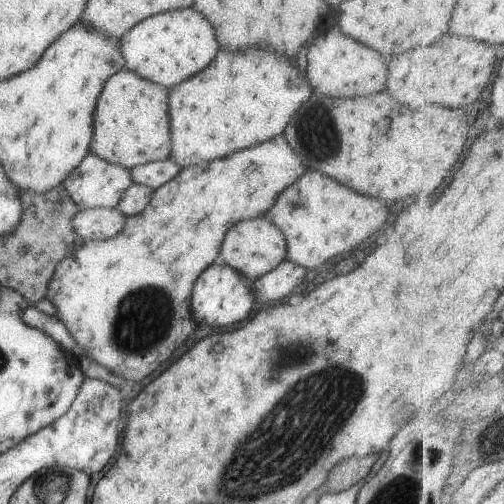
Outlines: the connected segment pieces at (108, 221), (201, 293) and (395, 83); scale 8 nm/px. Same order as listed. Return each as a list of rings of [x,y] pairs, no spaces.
[[[116,208],[80,209],[71,219],[71,228],[83,241],[112,238],[123,228],[126,216]]]
[[[212,263],[193,282],[188,304],[193,324],[223,328],[245,319],[255,301],[250,280],[229,266]]]
[[[447,34],[441,42],[433,46],[421,46],[397,54],[389,62],[387,70],[387,92],[411,110],[421,104],[441,104],[449,108],[465,108],[477,102],[493,79],[495,70],[495,50],[489,44],[459,38]]]

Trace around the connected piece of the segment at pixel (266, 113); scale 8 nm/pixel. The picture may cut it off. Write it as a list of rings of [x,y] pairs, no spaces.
[[[247,48],[241,52],[217,50],[215,58],[205,66],[205,69],[168,90],[167,116],[170,142],[168,159],[179,168],[187,168],[197,166],[201,162],[225,158],[233,152],[270,140],[283,133],[295,110],[312,93],[306,78],[299,74],[295,62],[275,56],[265,48],[263,50]]]

